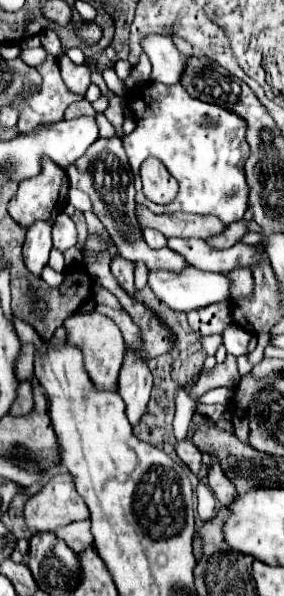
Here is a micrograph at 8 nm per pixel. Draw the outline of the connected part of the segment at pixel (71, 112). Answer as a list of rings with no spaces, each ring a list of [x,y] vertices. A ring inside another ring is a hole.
[[[81,99],[73,105],[69,105],[65,111],[65,119],[75,119],[75,117],[83,117],[83,115],[89,115],[89,117],[97,115],[97,111],[91,107],[91,103],[87,99]]]

